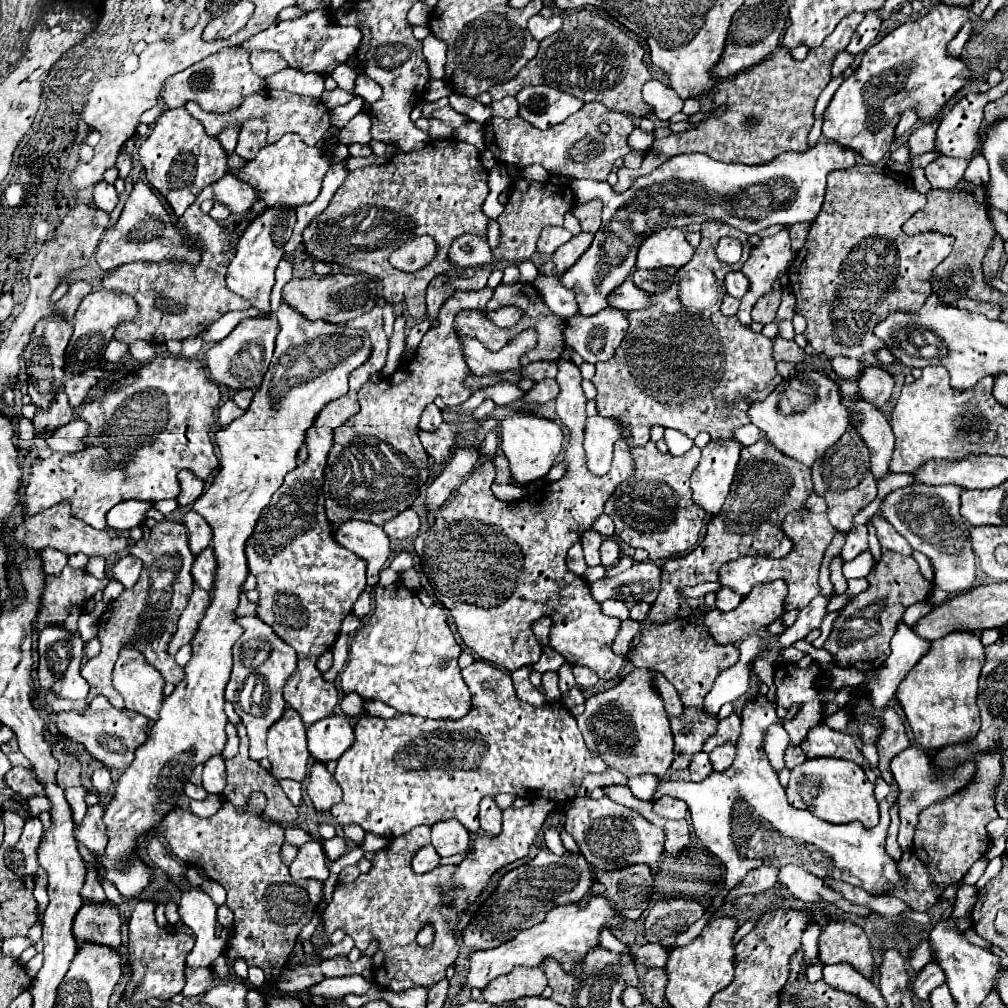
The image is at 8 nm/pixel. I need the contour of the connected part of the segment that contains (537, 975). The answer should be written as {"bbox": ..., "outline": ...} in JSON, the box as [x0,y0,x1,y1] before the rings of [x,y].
{"bbox":[482,967,546,1005],"outline":[[[516,967],[512,973],[490,981],[482,989],[482,995],[488,1003],[500,1005],[526,995],[542,995],[546,985],[546,975],[540,967]]]}

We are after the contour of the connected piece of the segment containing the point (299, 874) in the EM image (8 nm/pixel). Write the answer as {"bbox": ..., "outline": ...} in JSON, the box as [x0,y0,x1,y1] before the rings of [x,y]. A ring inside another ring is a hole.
{"bbox":[289,841,328,881],"outline":[[[318,841],[306,843],[300,847],[296,860],[289,866],[291,876],[298,879],[316,879],[324,881],[328,877],[328,861],[318,845]]]}

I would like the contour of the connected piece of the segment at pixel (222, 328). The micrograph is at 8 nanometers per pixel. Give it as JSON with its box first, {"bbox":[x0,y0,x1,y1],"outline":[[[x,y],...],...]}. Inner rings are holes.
{"bbox":[201,307,260,343],"outline":[[[254,307],[244,311],[228,312],[206,328],[201,333],[201,337],[205,342],[216,343],[226,338],[242,319],[258,317],[258,315],[260,312]]]}

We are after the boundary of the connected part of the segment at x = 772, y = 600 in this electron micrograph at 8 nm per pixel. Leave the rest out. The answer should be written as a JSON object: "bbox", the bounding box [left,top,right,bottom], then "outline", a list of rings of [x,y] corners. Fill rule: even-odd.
{"bbox":[702,581,788,643],"outline":[[[772,581],[772,583],[760,583],[756,585],[744,599],[742,603],[734,609],[734,611],[718,611],[718,609],[712,609],[712,611],[706,611],[704,617],[702,617],[702,623],[712,631],[714,639],[718,643],[738,643],[738,641],[744,641],[746,635],[752,635],[752,633],[760,633],[762,629],[766,629],[768,623],[772,623],[776,617],[780,617],[784,613],[784,595],[788,591],[788,585],[784,581]]]}

